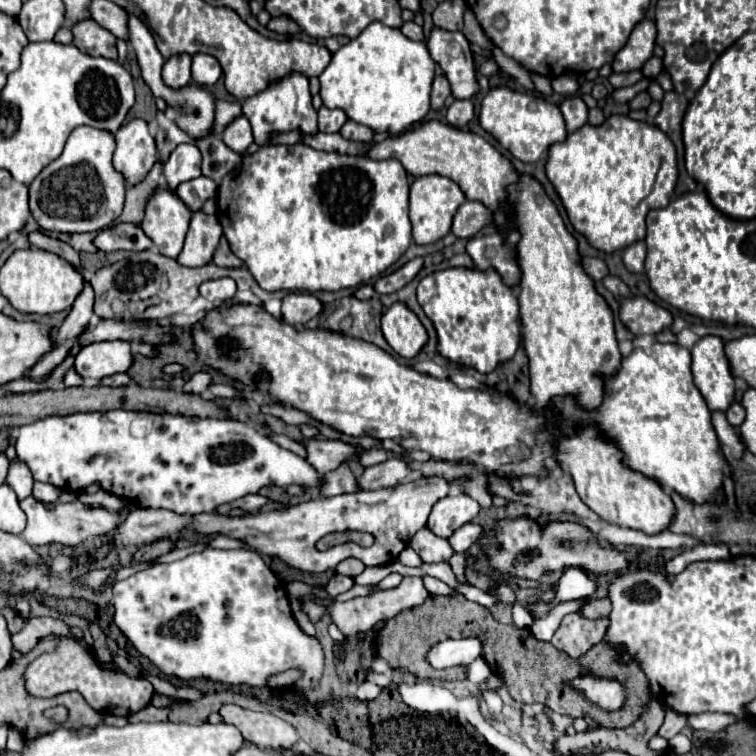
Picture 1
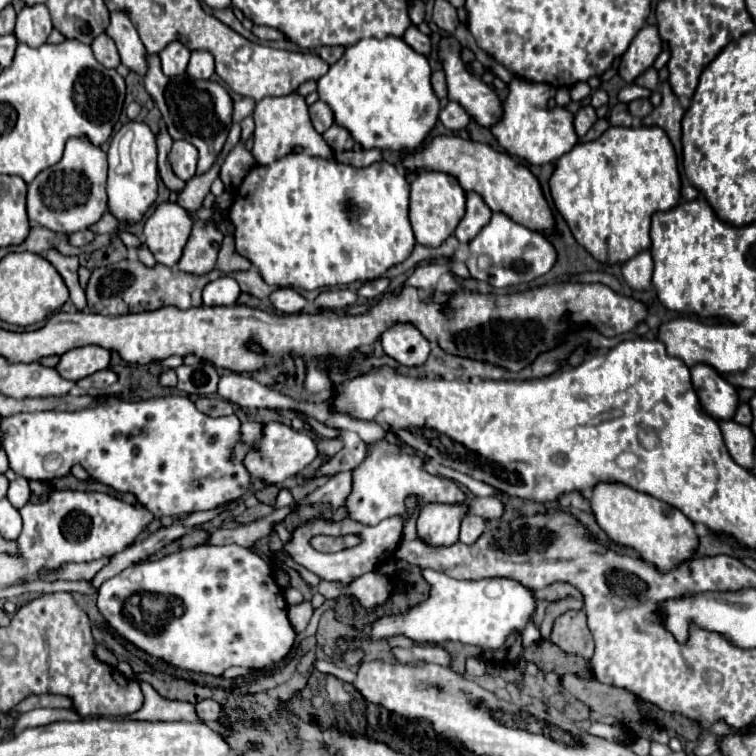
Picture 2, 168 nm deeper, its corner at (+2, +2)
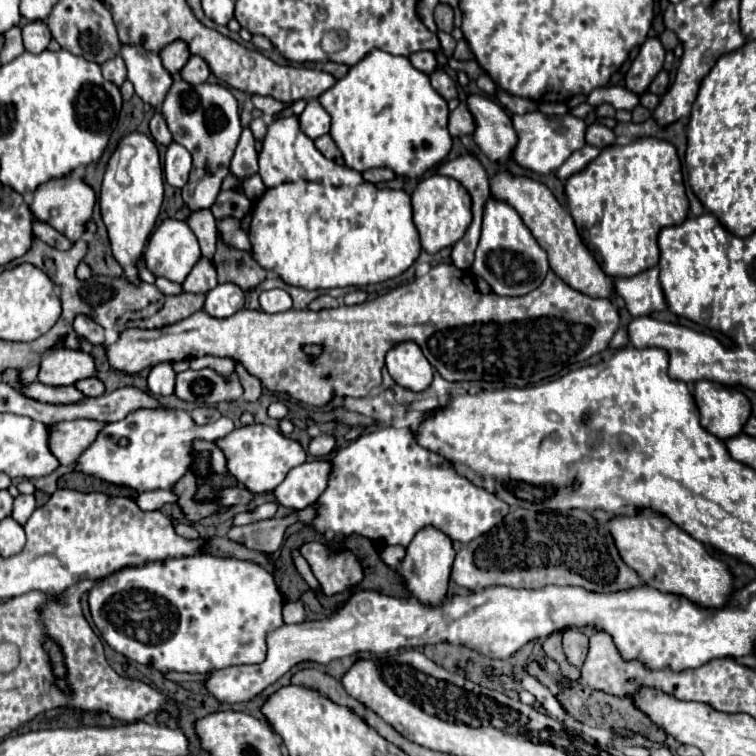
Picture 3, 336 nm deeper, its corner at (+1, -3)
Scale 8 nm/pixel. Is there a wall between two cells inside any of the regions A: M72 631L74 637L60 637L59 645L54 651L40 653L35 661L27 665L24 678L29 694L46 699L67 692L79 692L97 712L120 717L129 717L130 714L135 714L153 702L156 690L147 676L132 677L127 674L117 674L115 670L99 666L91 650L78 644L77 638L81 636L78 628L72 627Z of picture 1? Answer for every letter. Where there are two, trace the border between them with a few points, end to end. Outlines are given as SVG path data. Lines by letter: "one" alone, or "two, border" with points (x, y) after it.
A: one

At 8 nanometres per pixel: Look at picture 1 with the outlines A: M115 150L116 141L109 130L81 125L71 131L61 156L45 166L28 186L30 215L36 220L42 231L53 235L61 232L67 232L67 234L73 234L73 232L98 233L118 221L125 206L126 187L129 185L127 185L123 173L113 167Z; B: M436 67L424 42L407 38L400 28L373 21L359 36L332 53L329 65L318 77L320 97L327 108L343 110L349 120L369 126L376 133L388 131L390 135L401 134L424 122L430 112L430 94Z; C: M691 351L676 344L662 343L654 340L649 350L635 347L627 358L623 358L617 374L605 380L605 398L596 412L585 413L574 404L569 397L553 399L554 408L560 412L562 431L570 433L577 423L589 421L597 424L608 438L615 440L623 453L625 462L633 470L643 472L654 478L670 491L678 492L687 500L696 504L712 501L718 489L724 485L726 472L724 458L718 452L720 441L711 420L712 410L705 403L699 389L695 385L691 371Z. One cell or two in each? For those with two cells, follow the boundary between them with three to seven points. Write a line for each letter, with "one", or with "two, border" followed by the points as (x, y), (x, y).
A: one
B: one
C: one

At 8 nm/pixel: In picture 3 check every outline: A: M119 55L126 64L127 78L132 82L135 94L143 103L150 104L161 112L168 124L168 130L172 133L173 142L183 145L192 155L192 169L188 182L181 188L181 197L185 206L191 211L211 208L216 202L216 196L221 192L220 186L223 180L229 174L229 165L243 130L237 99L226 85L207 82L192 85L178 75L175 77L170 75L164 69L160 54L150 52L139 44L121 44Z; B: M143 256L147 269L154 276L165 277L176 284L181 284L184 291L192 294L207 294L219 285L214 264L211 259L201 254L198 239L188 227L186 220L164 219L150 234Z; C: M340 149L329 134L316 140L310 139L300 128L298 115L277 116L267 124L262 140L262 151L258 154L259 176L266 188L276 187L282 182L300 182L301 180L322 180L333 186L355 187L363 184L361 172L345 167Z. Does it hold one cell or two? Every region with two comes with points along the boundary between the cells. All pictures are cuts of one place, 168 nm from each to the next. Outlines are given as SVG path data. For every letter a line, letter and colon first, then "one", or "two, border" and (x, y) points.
A: two, border (174, 77), (165, 93), (158, 109)
B: two, border (201, 254), (190, 269), (181, 283)
C: two, border (314, 140), (315, 146), (325, 156), (339, 162)

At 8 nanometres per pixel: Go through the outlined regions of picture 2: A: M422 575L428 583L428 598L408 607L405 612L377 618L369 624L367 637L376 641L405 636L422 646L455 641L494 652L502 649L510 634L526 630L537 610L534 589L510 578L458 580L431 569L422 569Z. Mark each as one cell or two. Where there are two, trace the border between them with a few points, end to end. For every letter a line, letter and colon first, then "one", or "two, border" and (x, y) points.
A: one

